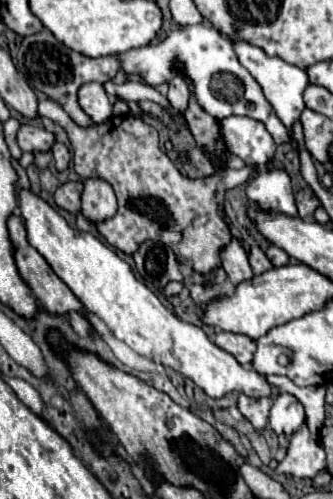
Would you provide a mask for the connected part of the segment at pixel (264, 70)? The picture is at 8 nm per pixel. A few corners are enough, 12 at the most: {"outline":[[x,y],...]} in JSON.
{"outline":[[233,38],[239,62],[261,84],[281,122],[305,110],[305,70]]}

